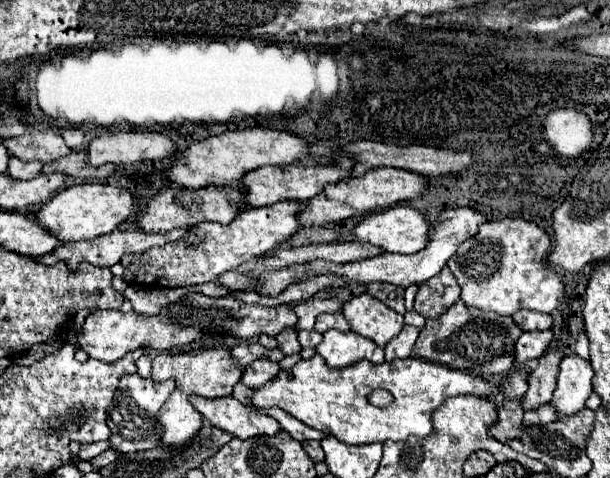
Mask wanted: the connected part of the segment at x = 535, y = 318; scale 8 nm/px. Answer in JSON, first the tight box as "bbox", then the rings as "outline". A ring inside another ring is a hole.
{"bbox":[513,309,553,331],"outline":[[[521,309],[519,313],[515,313],[513,321],[523,331],[545,331],[545,329],[551,329],[551,323],[553,323],[551,315],[539,313],[539,311],[529,311],[529,309]]]}

